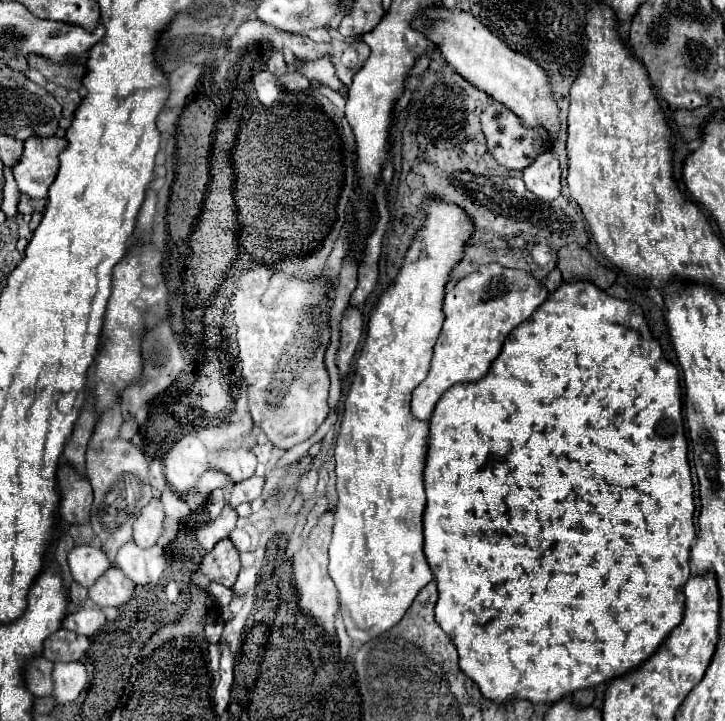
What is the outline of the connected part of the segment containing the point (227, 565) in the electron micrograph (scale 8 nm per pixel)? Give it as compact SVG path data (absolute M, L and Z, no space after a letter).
M221 539L201 559L197 573L205 575L213 583L233 587L233 583L237 581L239 569L241 569L241 563L239 563L239 553L237 553L235 545L231 543L231 539Z

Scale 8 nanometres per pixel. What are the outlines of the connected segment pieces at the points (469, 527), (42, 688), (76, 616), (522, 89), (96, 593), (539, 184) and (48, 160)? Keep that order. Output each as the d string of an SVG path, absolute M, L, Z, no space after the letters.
M589 281L563 283L551 293L525 323L511 331L499 357L481 381L455 385L437 401L429 421L425 493L423 553L439 587L435 617L457 647L461 671L465 671L491 701L505 703L527 699L533 705L551 705L563 697L571 697L571 693L579 689L607 683L641 667L683 619L683 587L689 579L689 553L695 539L695 507L687 437L681 417L679 371L663 357L659 343L651 337L641 307L633 301L609 297Z
M43 657L33 661L25 671L25 685L35 697L45 697L53 693L53 679L51 679L53 663L45 661Z
M79 609L69 613L63 621L65 629L75 631L79 635L87 635L87 637L95 637L103 633L105 625L107 625L107 617L101 609Z
M437 7L437 11L433 9L429 15L433 17L433 25L425 27L425 35L439 47L441 55L455 67L459 75L465 75L465 79L471 85L495 97L499 103L507 105L517 117L523 119L527 127L541 125L549 131L553 141L557 139L559 109L557 109L557 103L553 101L547 75L537 63L509 49L485 25L481 25L471 13L465 13L459 9L447 11L445 7Z
M111 567L89 589L89 597L97 605L125 605L131 599L133 589L135 583L127 579L119 567Z
M543 153L523 171L523 181L539 199L553 201L561 195L561 169L555 153Z
M29 137L19 163L13 167L19 191L33 199L47 199L47 189L59 169L59 153L65 151L67 139Z

